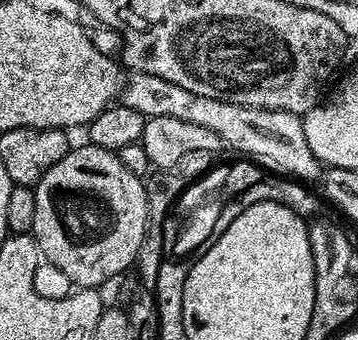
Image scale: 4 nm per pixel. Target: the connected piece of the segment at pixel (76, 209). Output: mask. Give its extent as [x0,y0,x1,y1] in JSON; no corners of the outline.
[31,142,151,289]

